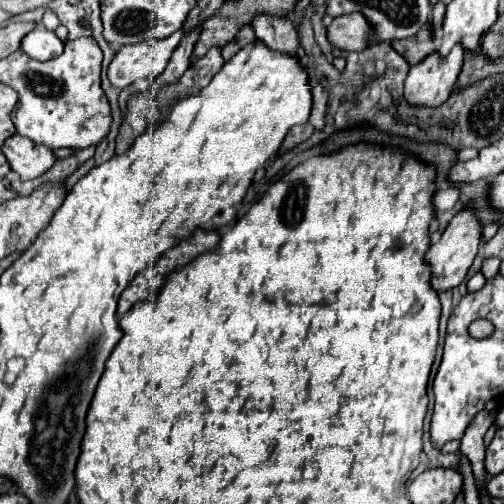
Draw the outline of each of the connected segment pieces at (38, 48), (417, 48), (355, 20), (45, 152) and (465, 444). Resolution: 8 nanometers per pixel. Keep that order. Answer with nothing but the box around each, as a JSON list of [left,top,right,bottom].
[[20,26,64,62],[392,22,436,64],[328,12,374,52],[2,134,54,180],[460,412,494,486]]

